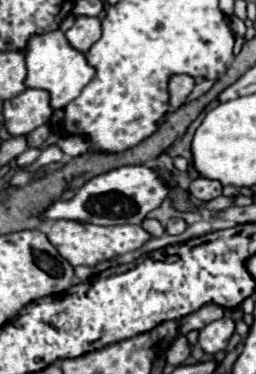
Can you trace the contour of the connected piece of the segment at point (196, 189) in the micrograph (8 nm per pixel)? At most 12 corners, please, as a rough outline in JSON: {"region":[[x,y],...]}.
{"region":[[199,177],[189,185],[197,201],[221,195],[223,185],[215,179]]}

